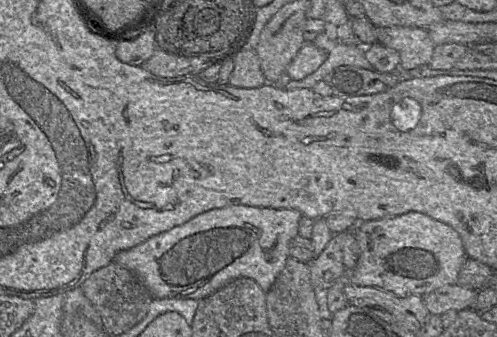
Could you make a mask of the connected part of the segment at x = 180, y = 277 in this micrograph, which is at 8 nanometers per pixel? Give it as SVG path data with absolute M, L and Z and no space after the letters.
M216 208L119 252L114 262L135 274L153 298L203 300L239 278L252 278L268 292L290 257L290 242L298 235L301 217L295 209Z

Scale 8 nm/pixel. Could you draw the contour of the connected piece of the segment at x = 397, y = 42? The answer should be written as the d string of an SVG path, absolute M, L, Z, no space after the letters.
M377 27L378 42L396 50L400 56L400 70L426 66L435 48L428 31L419 27Z

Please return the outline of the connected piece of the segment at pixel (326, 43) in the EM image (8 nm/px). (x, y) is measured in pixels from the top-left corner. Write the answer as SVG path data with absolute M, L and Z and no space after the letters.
M322 32L312 41L317 47L327 53L327 58L323 64L313 73L302 80L291 80L285 89L293 90L300 88L312 88L316 83L322 81L324 77L339 66L356 66L373 70L372 65L365 57L366 46L357 42L355 44L343 44L336 40L331 40Z

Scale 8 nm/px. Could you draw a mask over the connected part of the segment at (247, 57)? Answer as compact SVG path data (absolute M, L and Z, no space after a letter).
M256 49L242 50L234 61L228 85L235 88L258 88L266 83Z

